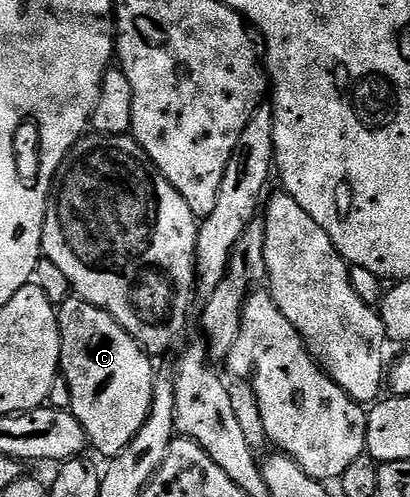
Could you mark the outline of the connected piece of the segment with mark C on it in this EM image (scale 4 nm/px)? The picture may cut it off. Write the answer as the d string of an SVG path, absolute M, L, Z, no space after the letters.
M68 297L58 307L56 319L60 325L60 374L70 388L70 412L82 424L91 449L93 446L98 453L105 454L105 459L111 460L123 452L134 436L138 436L142 424L146 424L146 416L150 416L156 374L148 359L151 358L149 351L135 342L102 308L90 304L82 297Z

